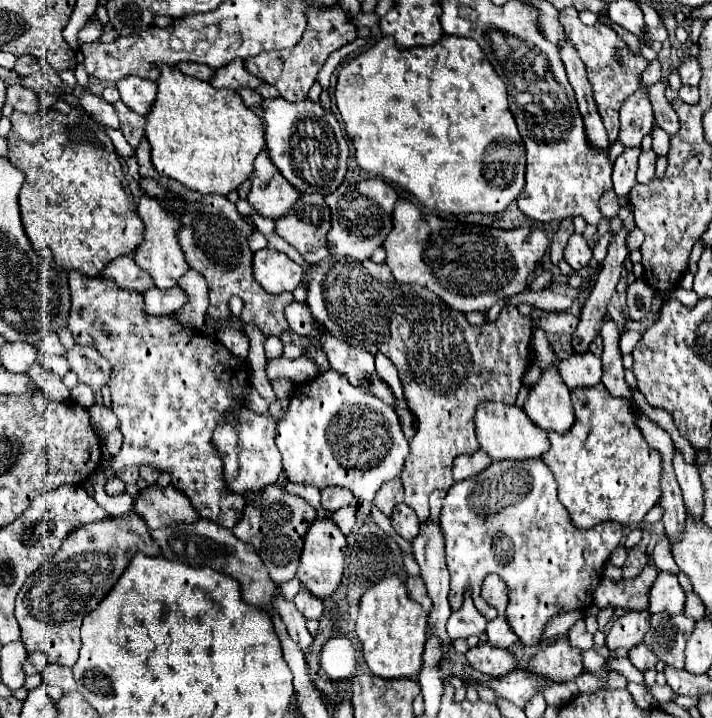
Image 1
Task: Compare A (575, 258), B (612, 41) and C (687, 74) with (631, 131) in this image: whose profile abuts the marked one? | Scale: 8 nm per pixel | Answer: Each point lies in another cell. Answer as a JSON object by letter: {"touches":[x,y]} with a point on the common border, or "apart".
{"A":"apart","B":{"touches":[619,110]},"C":"apart"}

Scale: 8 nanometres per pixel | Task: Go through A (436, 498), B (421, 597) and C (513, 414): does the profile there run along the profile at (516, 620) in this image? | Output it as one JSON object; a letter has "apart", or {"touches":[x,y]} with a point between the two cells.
{"A":{"touches":[442,504]},"B":"apart","C":{"touches":[517,459]}}

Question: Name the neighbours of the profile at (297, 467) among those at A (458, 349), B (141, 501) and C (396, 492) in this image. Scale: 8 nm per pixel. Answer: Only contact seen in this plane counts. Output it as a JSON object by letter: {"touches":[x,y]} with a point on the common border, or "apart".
{"A":{"touches":[405,458]},"B":"apart","C":{"touches":[380,487]}}

